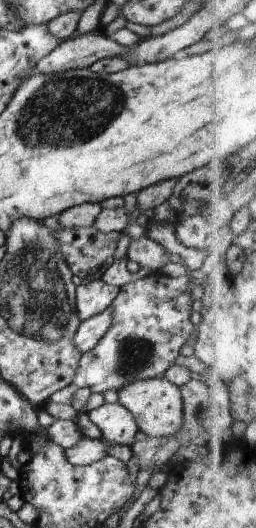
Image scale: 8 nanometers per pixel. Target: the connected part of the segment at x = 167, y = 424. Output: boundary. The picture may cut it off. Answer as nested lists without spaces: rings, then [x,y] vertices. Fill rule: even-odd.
[[[165,377],[136,380],[118,390],[118,402],[132,414],[137,428],[148,438],[174,436],[184,424],[181,391]]]

